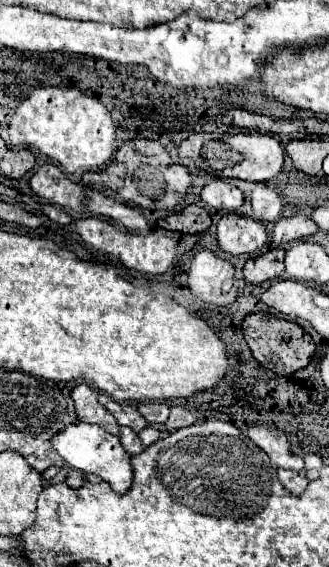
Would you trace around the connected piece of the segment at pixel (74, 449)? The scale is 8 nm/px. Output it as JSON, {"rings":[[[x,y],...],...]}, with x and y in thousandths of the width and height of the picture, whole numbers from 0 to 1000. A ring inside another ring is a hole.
{"rings":[[[274,746],[207,750],[195,760],[170,764],[152,781],[182,799],[182,806],[207,817],[207,824],[243,827],[255,834],[304,838],[322,852],[340,855],[340,862],[353,869],[389,869],[395,866],[401,841],[407,841],[401,820],[395,820],[395,802],[377,795],[365,774],[334,767],[328,760],[316,760],[310,753],[274,750]]]}

